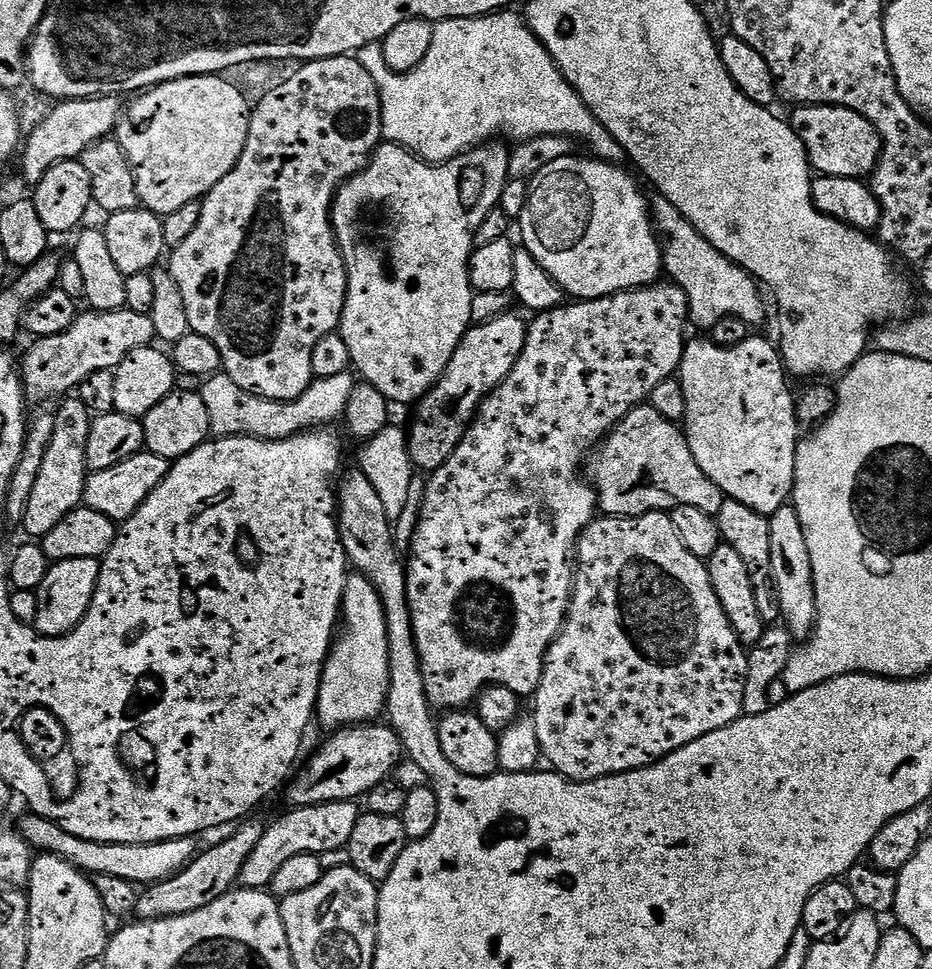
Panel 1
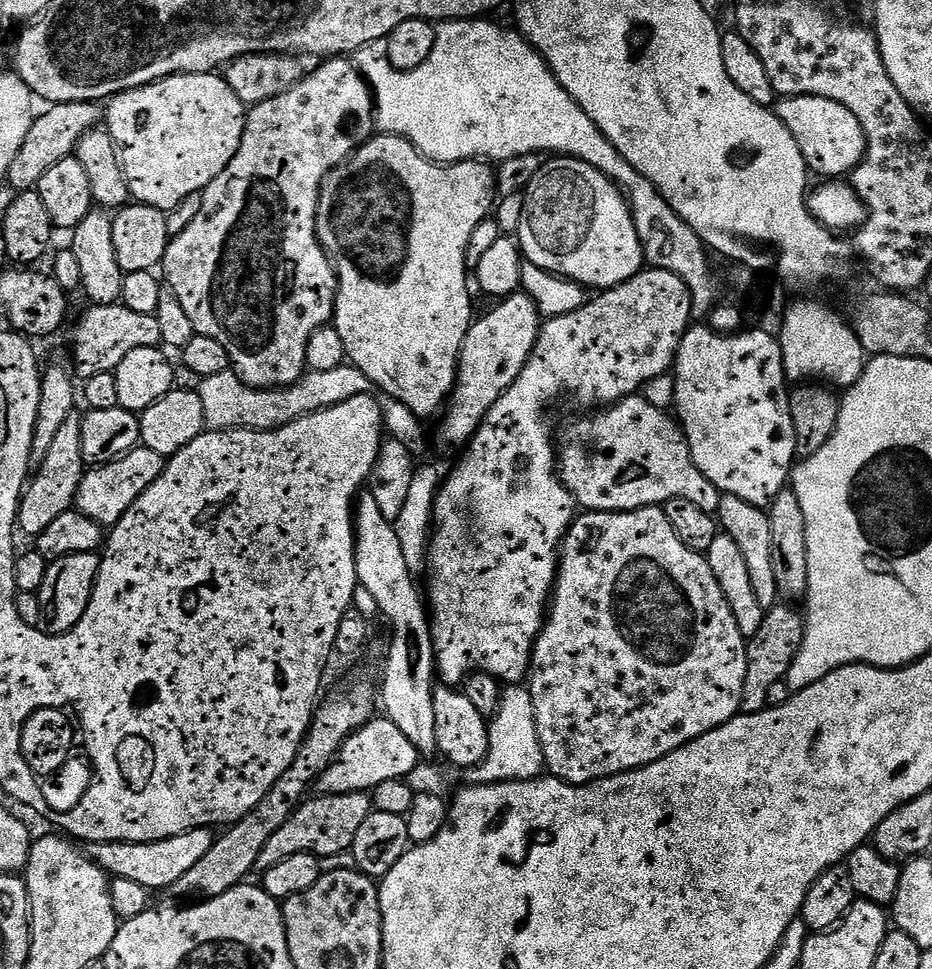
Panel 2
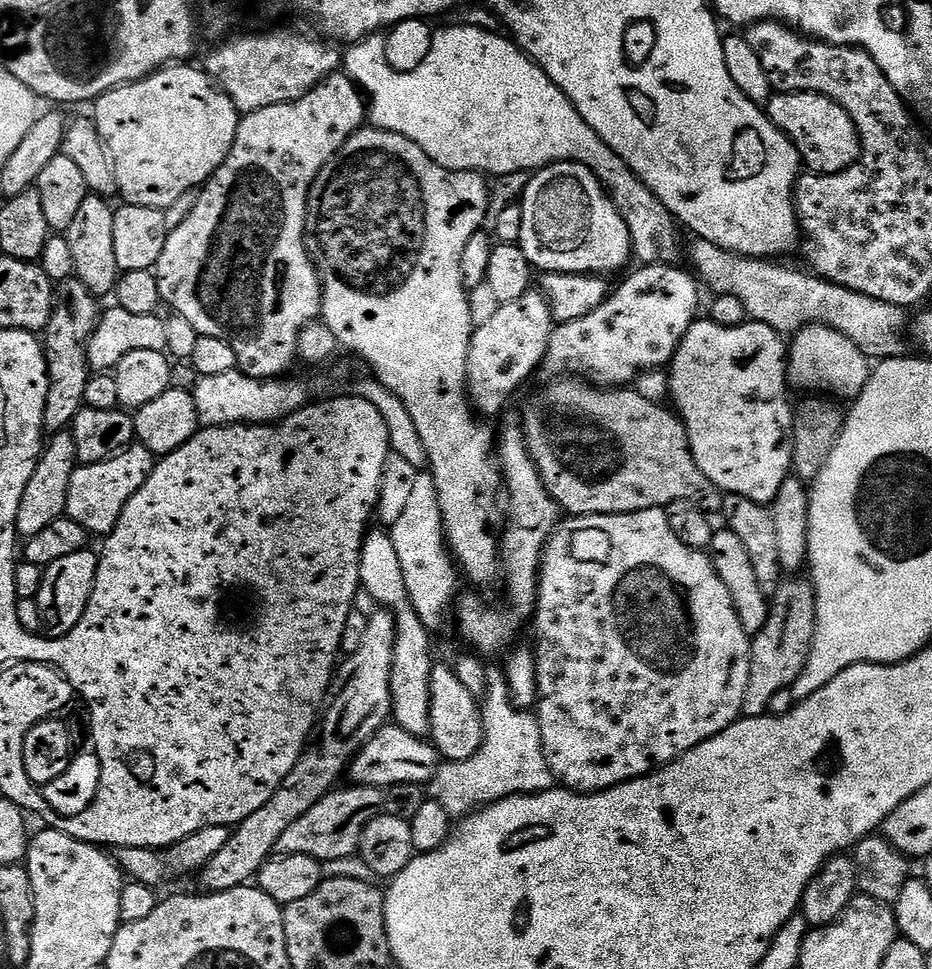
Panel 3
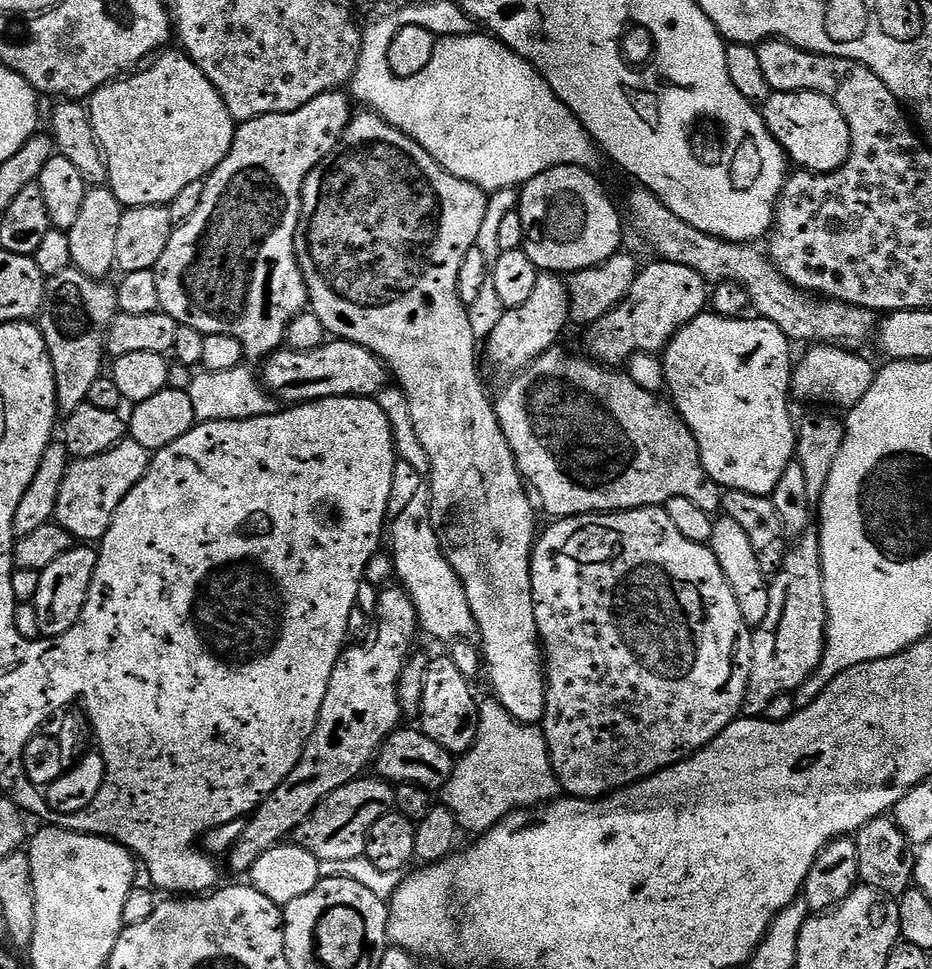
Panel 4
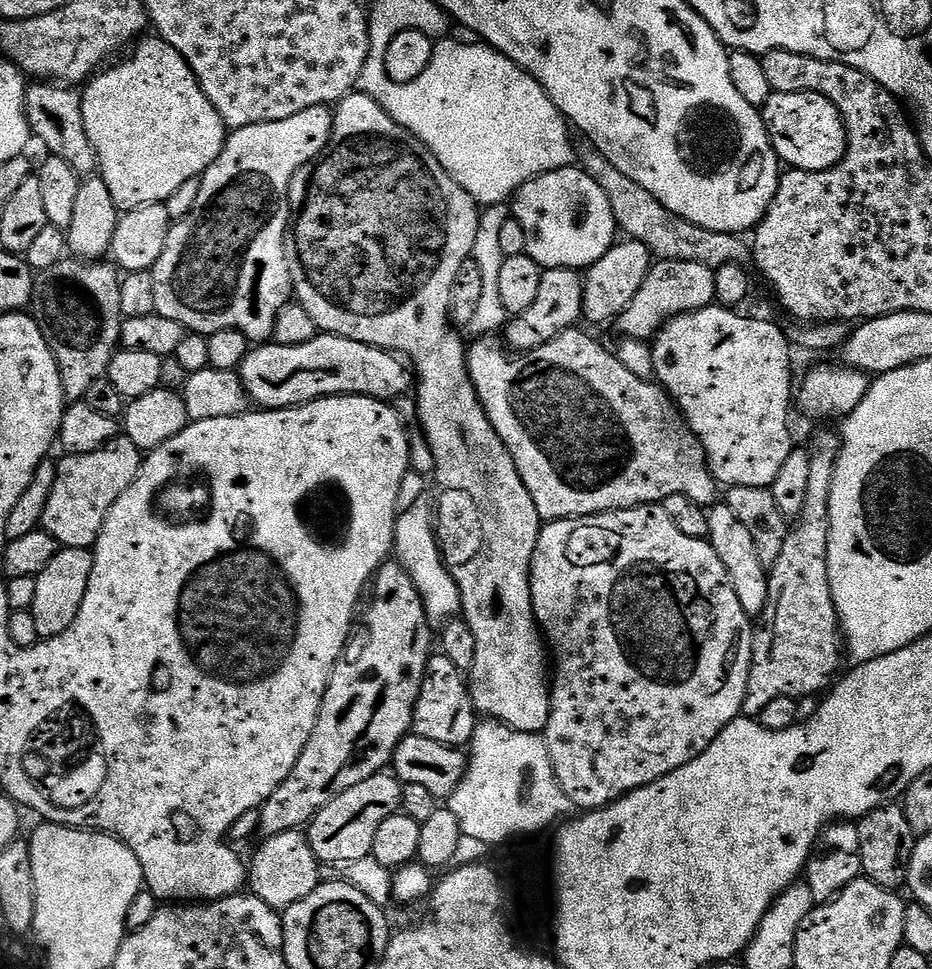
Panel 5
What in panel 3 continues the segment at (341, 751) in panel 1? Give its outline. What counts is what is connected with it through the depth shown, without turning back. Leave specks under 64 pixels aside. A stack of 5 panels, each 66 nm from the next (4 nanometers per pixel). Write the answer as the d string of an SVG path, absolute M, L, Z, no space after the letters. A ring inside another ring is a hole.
M389 722L360 747L360 751L353 756L348 766L347 775L352 776L353 785L361 784L367 788L383 790L402 782L424 786L427 785L441 763L440 753L425 737L410 734L398 727L395 722Z

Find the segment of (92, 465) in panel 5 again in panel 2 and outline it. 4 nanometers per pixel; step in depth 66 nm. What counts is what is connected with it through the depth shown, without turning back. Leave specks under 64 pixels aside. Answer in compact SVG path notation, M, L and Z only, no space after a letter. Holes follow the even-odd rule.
M141 446L130 450L130 454L114 462L89 467L78 486L75 511L101 526L116 524L122 518L122 514L126 514L126 510L130 510L130 506L134 506L134 502L138 502L138 498L142 498L142 494L150 490L150 486L154 486L154 482L162 474L165 463L165 456L154 454L154 450Z

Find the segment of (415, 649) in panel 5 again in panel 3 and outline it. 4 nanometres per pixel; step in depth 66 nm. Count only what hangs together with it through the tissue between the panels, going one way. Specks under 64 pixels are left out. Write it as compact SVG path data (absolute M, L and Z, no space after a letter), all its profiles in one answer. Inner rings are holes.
M377 610L367 617L365 624L368 625L360 636L356 653L345 664L343 661L335 673L335 691L331 693L319 717L318 727L309 739L304 753L298 758L294 770L286 774L283 784L270 798L270 802L266 802L262 810L254 810L250 818L243 820L229 835L226 846L222 846L222 850L218 850L214 858L210 858L206 867L200 869L198 879L205 893L234 890L255 881L260 868L276 852L276 843L278 838L282 838L283 832L292 823L298 822L298 818L302 818L302 814L306 814L306 810L310 810L314 802L318 802L341 783L340 775L343 777L347 773L348 766L360 747L377 730L389 723L392 714L390 670L394 662L396 623L391 612Z

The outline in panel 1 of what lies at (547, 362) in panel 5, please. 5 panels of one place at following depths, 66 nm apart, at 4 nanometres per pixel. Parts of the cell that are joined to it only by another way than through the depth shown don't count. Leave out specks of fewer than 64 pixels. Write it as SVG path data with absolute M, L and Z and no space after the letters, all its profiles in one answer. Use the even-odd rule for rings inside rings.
M651 406L631 408L619 424L604 437L596 456L596 499L604 516L644 516L647 512L668 512L678 506L698 506L706 514L716 516L726 499L724 491L702 474L702 466L690 454L688 437L679 423L662 418Z

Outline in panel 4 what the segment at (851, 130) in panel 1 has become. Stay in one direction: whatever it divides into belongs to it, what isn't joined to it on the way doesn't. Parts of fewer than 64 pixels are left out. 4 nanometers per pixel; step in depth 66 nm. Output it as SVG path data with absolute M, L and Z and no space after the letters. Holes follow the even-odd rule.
M773 92L762 105L762 115L770 134L784 148L784 155L788 157L797 169L813 174L837 172L848 161L852 153L852 139L850 138L850 126L846 118L842 118L842 110L834 106L830 98L826 98L817 92Z

